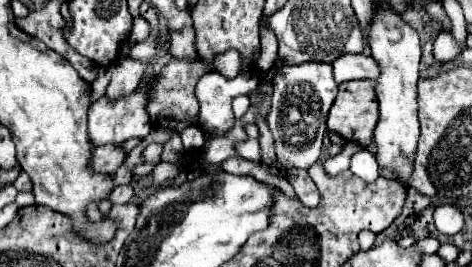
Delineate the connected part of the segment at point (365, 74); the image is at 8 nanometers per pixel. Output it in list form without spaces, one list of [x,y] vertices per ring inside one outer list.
[[[342,54],[342,58],[336,58],[332,62],[334,66],[334,80],[346,82],[346,80],[376,80],[380,76],[380,66],[372,56],[364,54]]]

